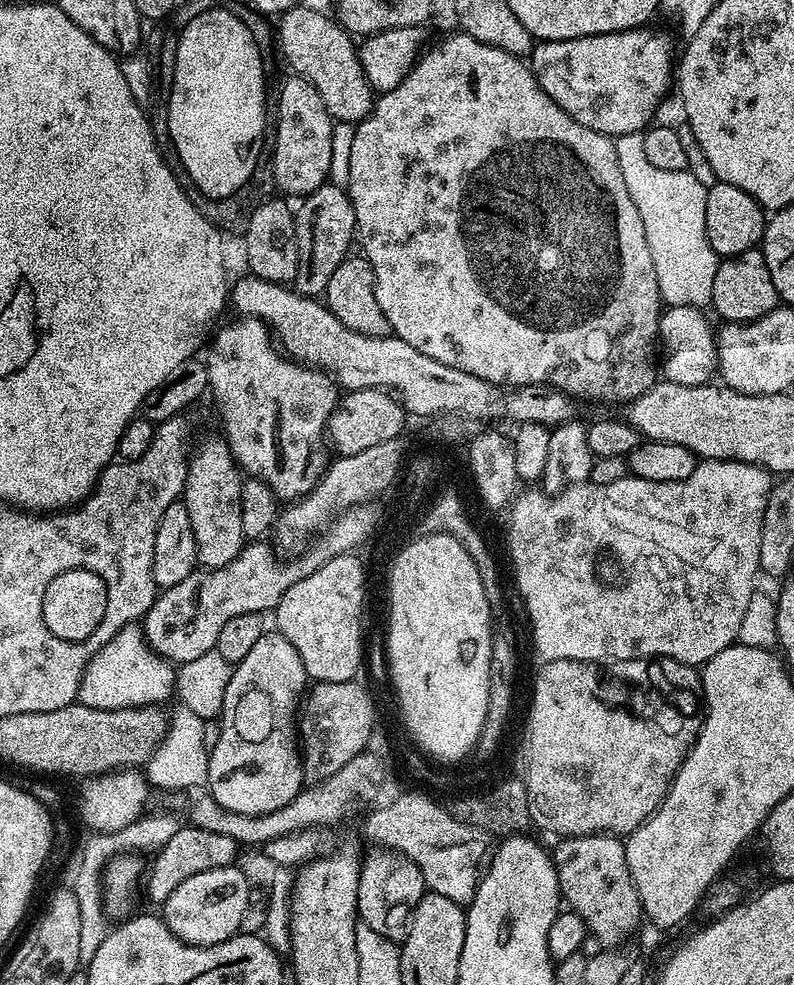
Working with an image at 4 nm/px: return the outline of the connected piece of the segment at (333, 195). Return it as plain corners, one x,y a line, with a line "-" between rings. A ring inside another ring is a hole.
331,182
323,184
309,196
299,201
300,209
295,209
296,241
298,242
298,270
294,281
295,291
303,296
319,297
330,282
330,274
349,255
348,247
354,244
356,219
354,206
347,191

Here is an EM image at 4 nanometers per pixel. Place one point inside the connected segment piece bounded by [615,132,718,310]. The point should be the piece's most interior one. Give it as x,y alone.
672,205

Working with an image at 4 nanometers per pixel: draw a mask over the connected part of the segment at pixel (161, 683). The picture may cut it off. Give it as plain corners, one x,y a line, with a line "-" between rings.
135,623
125,624
111,638
97,647
96,653
88,659
80,679
79,703
98,710
122,710
123,708
140,708
144,704
163,705
164,700
173,699
176,687
177,669
164,657
148,647
143,631

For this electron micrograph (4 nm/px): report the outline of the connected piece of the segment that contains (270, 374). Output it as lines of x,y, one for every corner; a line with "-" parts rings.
252,316
236,318
233,324
218,332
207,345
206,363
210,396
216,399
216,408
224,423
223,439
227,440
237,465
249,477
264,480
277,501
299,500
320,481
330,463
326,429
338,403
338,385
327,372
298,364
281,354
268,325

